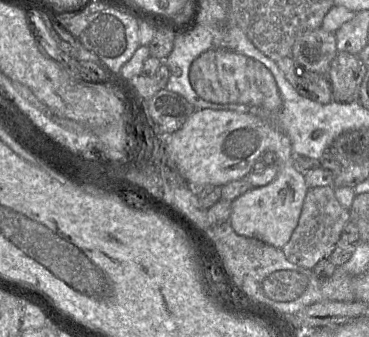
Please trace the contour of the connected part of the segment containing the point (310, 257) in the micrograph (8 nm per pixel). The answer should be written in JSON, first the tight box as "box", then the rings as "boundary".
{"box":[281,186,350,269],"boundary":[[[333,186],[309,188],[298,224],[290,240],[281,250],[289,262],[303,268],[313,269],[321,259],[329,258],[348,221],[350,221],[350,212],[338,202]]]}

